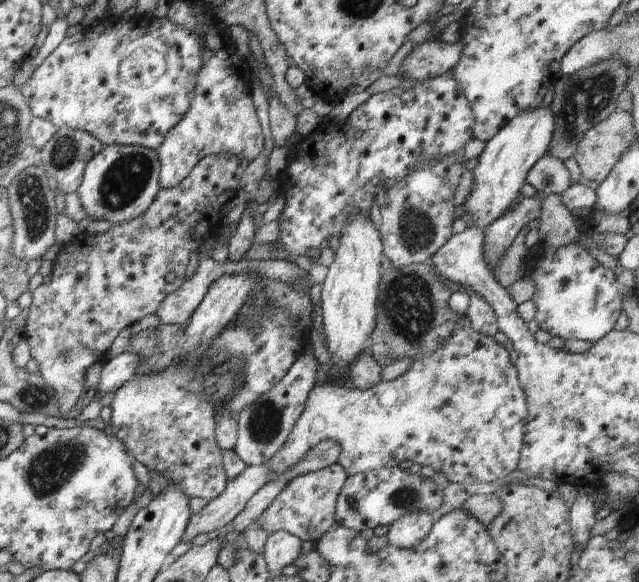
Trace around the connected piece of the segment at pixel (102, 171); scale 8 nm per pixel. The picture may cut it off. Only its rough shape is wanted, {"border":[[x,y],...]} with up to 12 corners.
{"border":[[104,146],[76,191],[88,220],[130,222],[155,201],[160,161]]}

